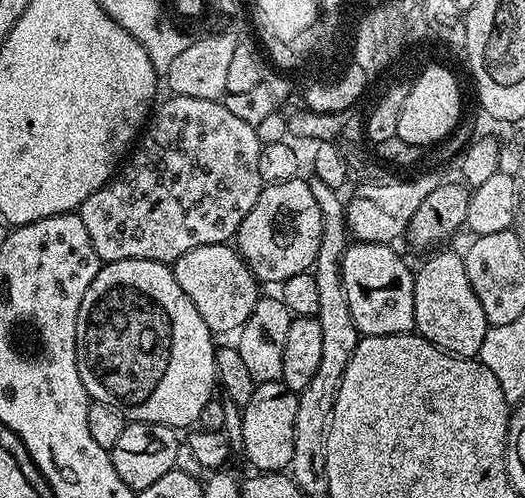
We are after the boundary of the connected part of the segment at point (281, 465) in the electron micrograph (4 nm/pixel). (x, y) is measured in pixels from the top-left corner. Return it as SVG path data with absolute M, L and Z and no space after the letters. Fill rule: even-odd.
M281 380L263 381L252 399L241 410L243 443L241 448L250 456L258 471L282 471L294 460L294 428L298 399Z

